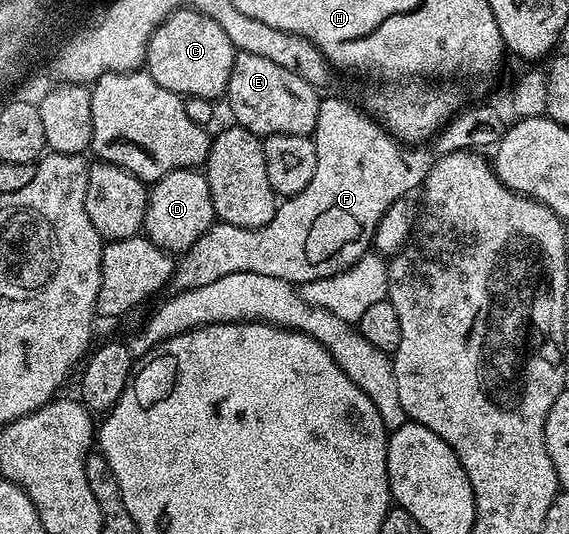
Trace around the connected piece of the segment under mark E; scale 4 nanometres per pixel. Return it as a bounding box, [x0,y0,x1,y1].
[225,51,320,137]

